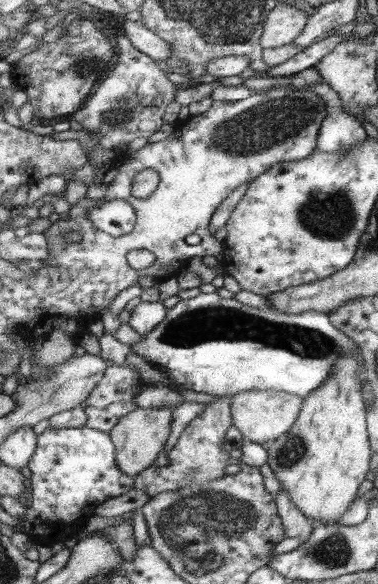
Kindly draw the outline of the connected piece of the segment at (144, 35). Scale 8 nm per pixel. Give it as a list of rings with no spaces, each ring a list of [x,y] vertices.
[[[126,20],[123,30],[125,30],[131,44],[153,60],[167,63],[167,60],[171,58],[171,45],[158,34],[149,30],[142,20],[138,22]]]

